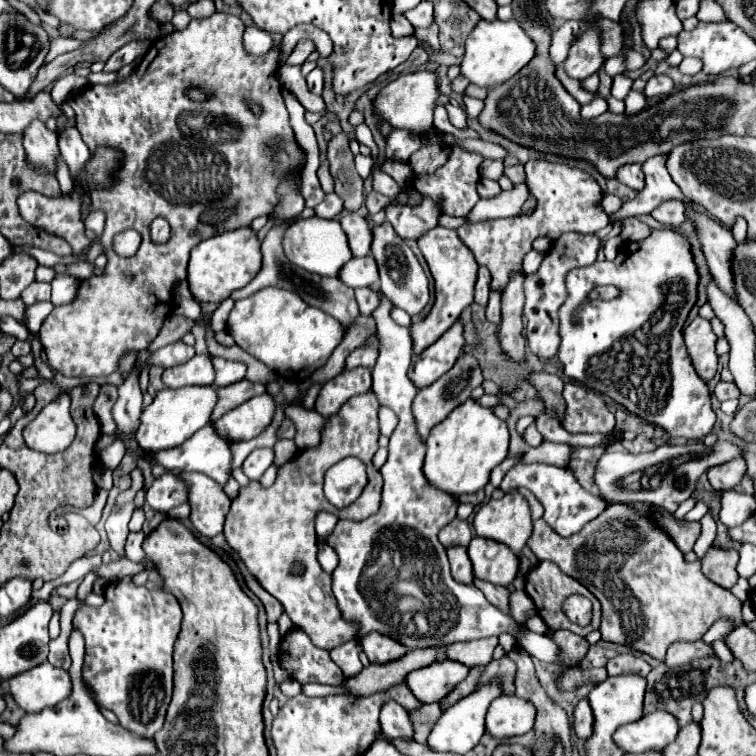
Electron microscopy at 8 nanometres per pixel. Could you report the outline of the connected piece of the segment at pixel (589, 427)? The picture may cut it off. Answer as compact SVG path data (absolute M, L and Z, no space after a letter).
M580 382L564 384L562 392L566 400L566 412L562 418L562 428L572 434L578 432L602 432L610 434L616 426L614 414L608 410L604 398Z

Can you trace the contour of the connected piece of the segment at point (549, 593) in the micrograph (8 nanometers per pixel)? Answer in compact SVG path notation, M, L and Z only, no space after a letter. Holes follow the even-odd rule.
M538 562L528 574L526 574L526 584L524 584L524 590L526 590L526 594L532 598L532 602L534 602L534 606L536 606L536 612L538 612L538 616L544 616L544 622L548 624L548 628L550 630L560 630L560 628L571 628L570 631L585 637L587 634L594 630L598 630L601 623L601 604L580 584L580 582L576 582L574 578L570 578L570 576L566 576L556 564L552 564L552 562ZM570 594L582 594L582 596L586 596L586 598L590 598L592 600L592 620L589 625L581 628L578 627L577 624L568 622L568 618L566 618L566 614L562 612L562 602L570 596Z

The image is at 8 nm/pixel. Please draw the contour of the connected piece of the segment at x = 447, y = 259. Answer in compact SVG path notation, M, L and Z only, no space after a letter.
M436 226L434 230L426 232L420 240L418 246L428 262L428 268L434 276L434 290L436 290L436 302L430 310L430 314L426 316L426 320L422 320L420 324L412 324L412 338L414 338L414 352L422 352L426 350L430 344L434 344L448 328L452 328L452 324L458 320L460 312L470 306L474 302L474 282L476 282L476 270L478 264L474 260L474 254L470 252L470 248L460 240L460 236L456 234L456 230L452 228L444 228L444 226Z

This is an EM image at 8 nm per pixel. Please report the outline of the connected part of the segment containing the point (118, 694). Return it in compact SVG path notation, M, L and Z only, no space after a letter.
M130 578L110 582L106 588L106 602L102 606L82 606L74 616L72 624L86 640L82 666L84 680L94 688L98 704L112 710L118 716L118 722L138 736L154 736L164 726L164 716L172 696L172 648L180 632L180 620L180 604L170 592L134 586Z

